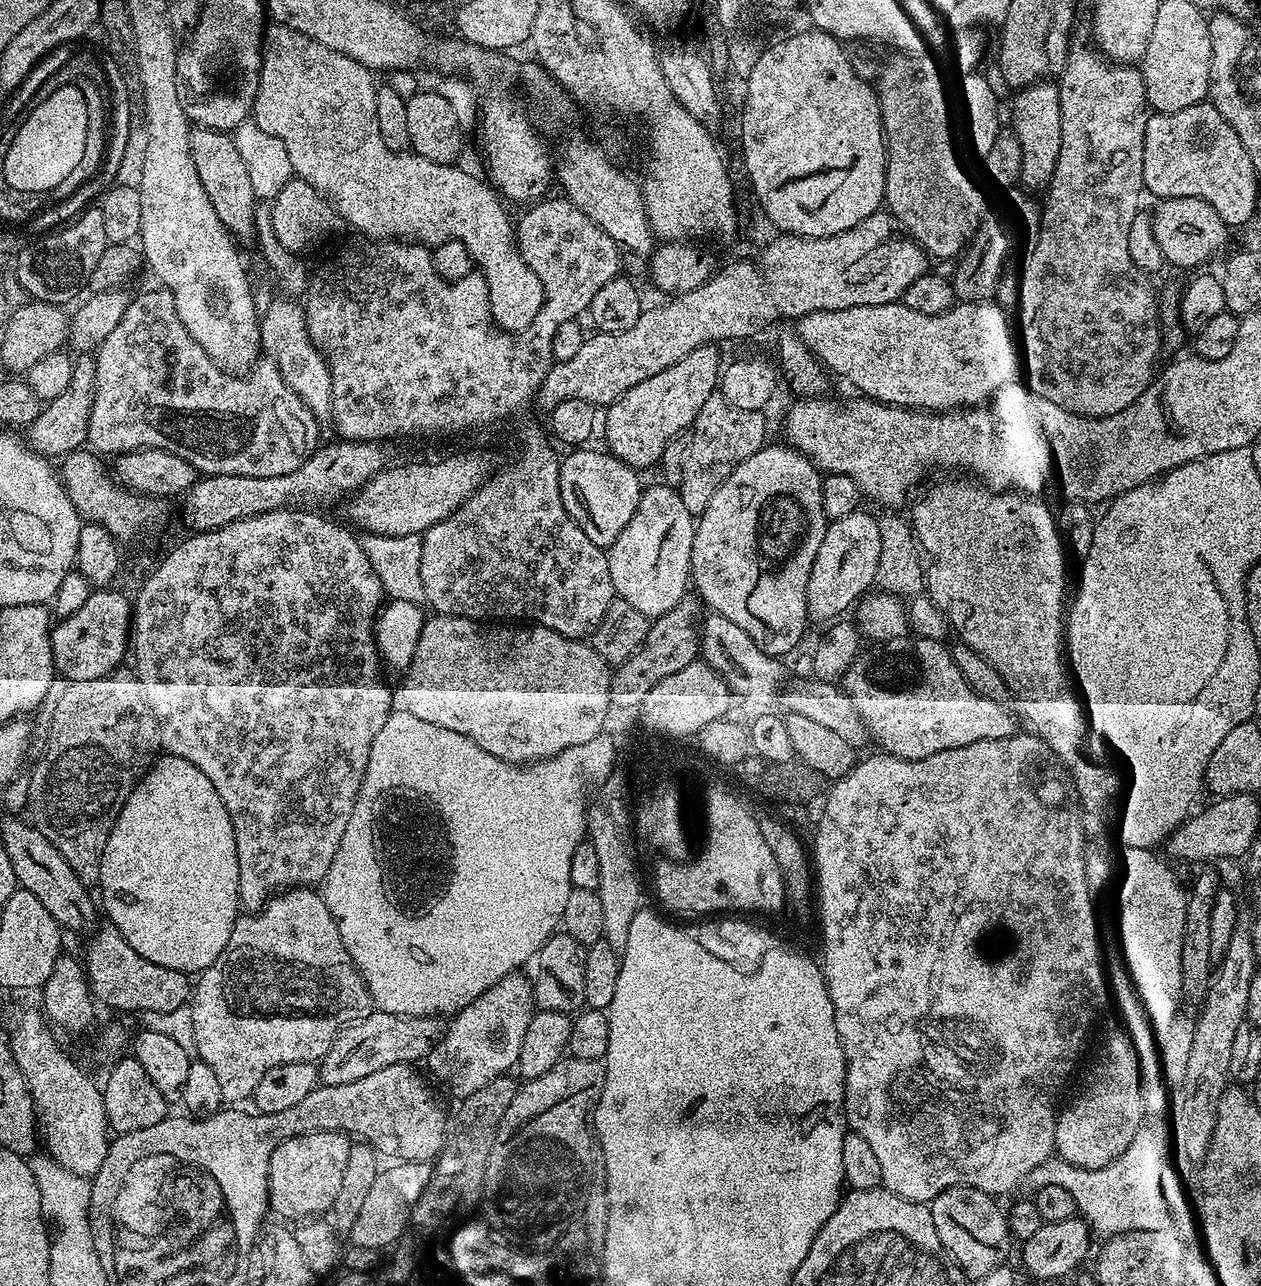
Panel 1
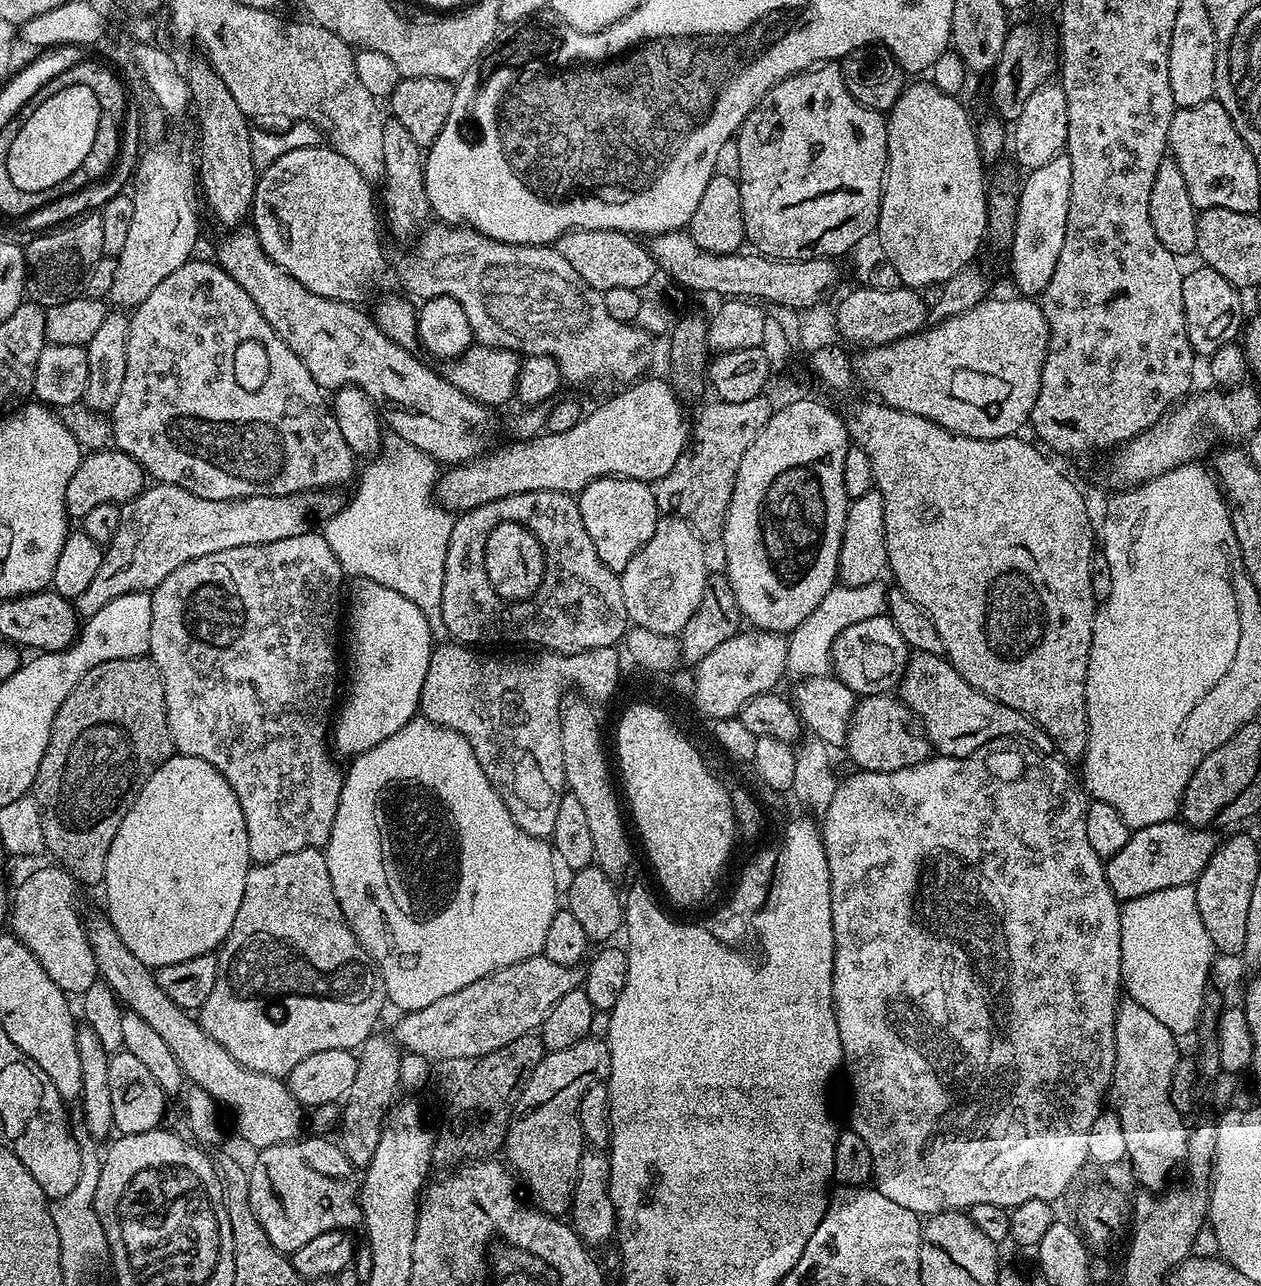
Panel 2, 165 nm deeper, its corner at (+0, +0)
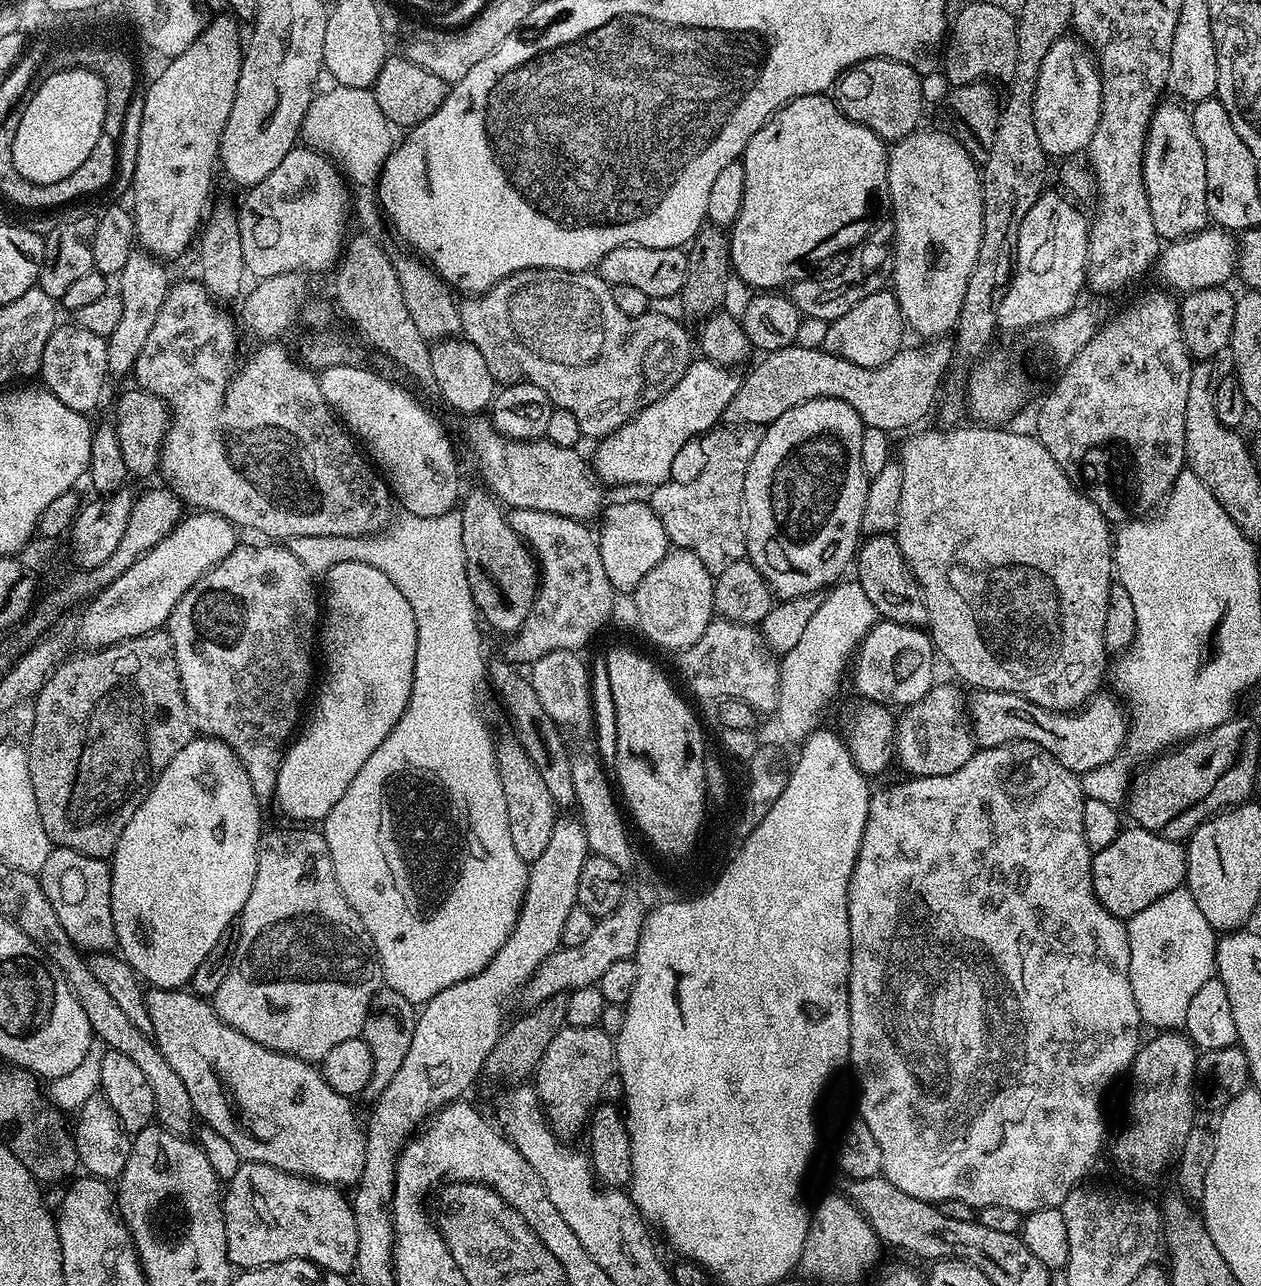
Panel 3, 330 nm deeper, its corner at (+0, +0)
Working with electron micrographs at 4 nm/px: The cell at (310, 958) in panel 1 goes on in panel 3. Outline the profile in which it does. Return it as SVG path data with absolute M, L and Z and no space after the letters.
M288 826L292 828L276 828L273 832L265 831L258 842L258 854L256 855L256 873L254 874L254 886L250 886L250 898L246 898L246 906L240 912L238 923L240 925L240 938L236 941L236 953L230 970L226 973L226 979L222 986L218 986L216 993L210 997L210 1007L216 1011L218 1018L234 1030L246 1034L246 1038L254 1038L262 1046L266 1046L275 1052L297 1056L309 1062L323 1061L334 1046L342 1042L350 1042L350 1038L360 1036L364 1030L364 1023L368 1017L368 1011L372 1000L382 987L382 973L380 960L376 956L376 948L372 944L372 935L362 926L362 918L354 914L350 902L342 894L338 886L338 878L334 874L334 862L328 849L328 843L323 831L312 826Z

